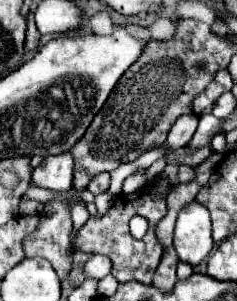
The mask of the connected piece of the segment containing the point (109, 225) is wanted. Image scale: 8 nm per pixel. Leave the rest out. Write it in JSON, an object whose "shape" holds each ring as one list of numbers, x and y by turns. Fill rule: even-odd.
{"shape":[[148,181,140,191,132,195,118,195,110,207,110,211,102,219,90,217,88,223,80,229,76,235,76,247,84,253,100,253,108,255,112,259,112,271,116,273,116,279,120,283,128,281,140,281,140,283,152,283,152,275,162,259,162,245,156,241,154,229,156,223,166,215,166,197,164,193,156,193,154,183],[134,215,144,215,148,219,148,235,144,239,132,239,128,231,128,221]]}

